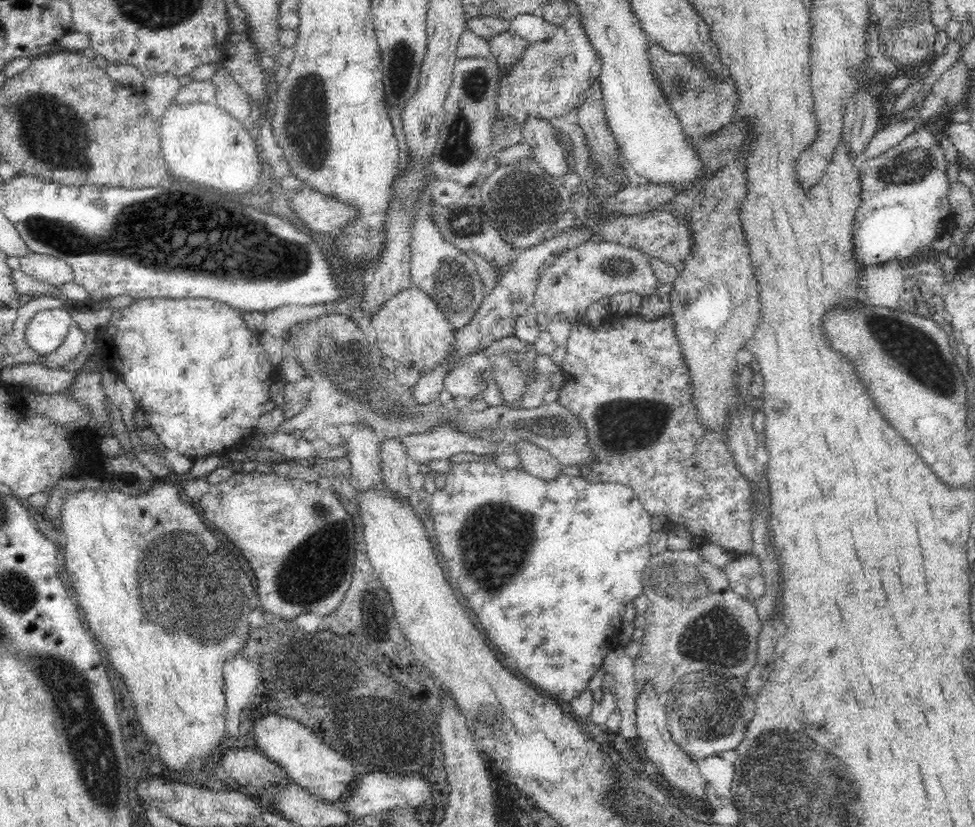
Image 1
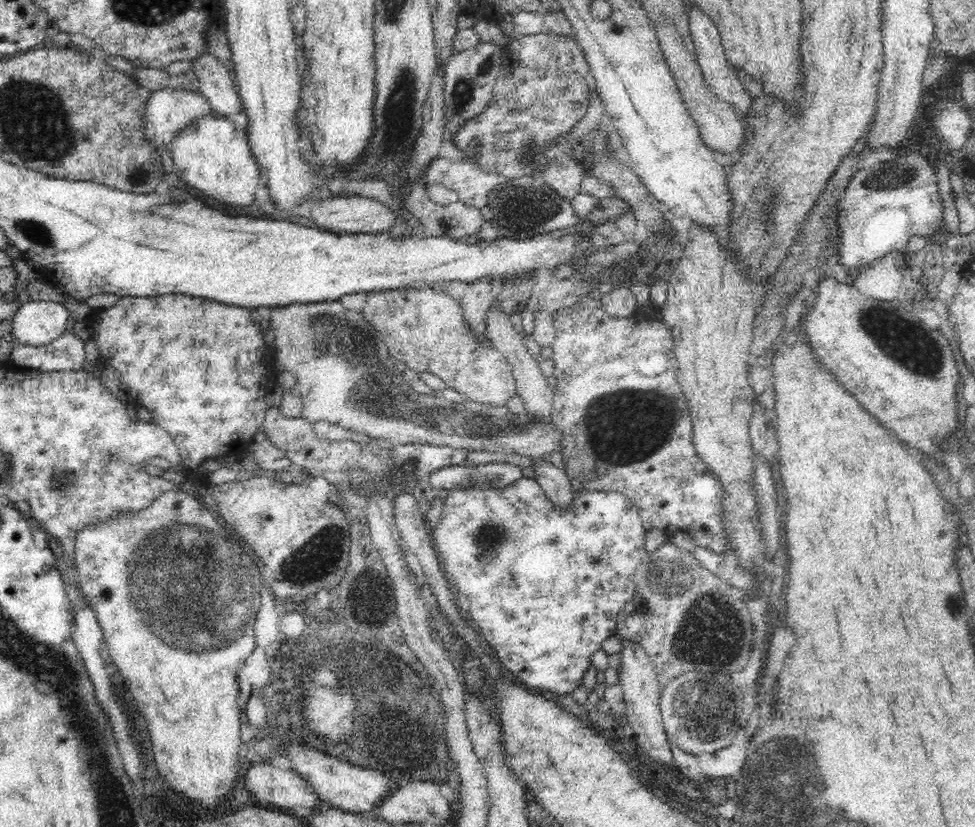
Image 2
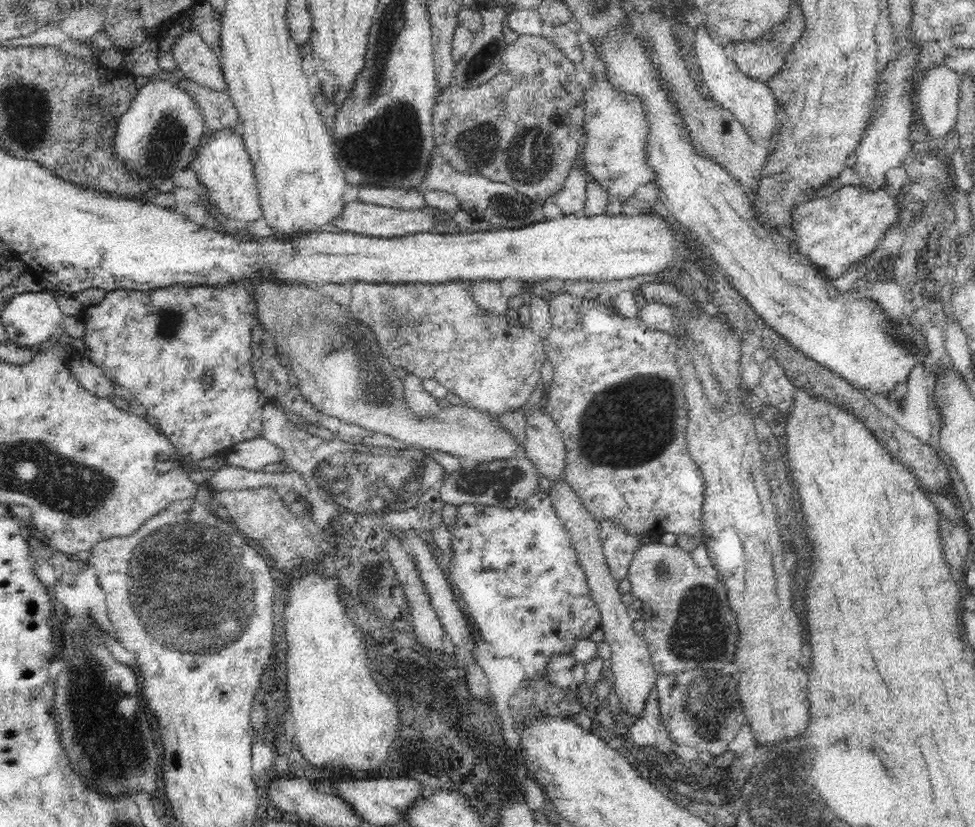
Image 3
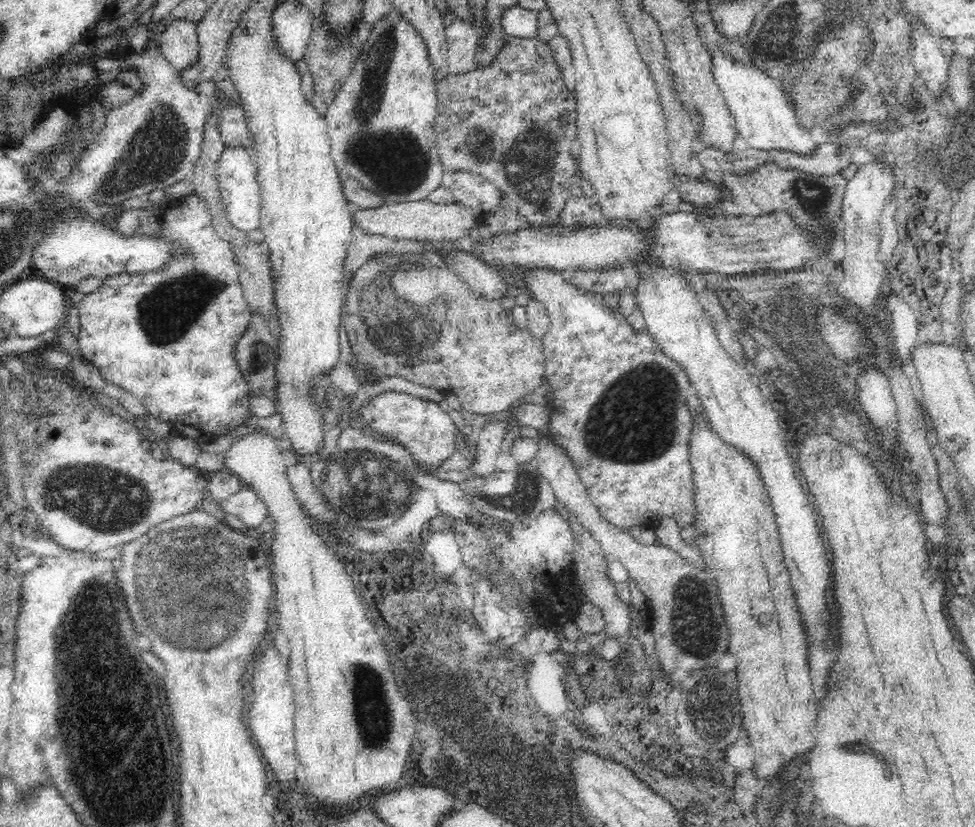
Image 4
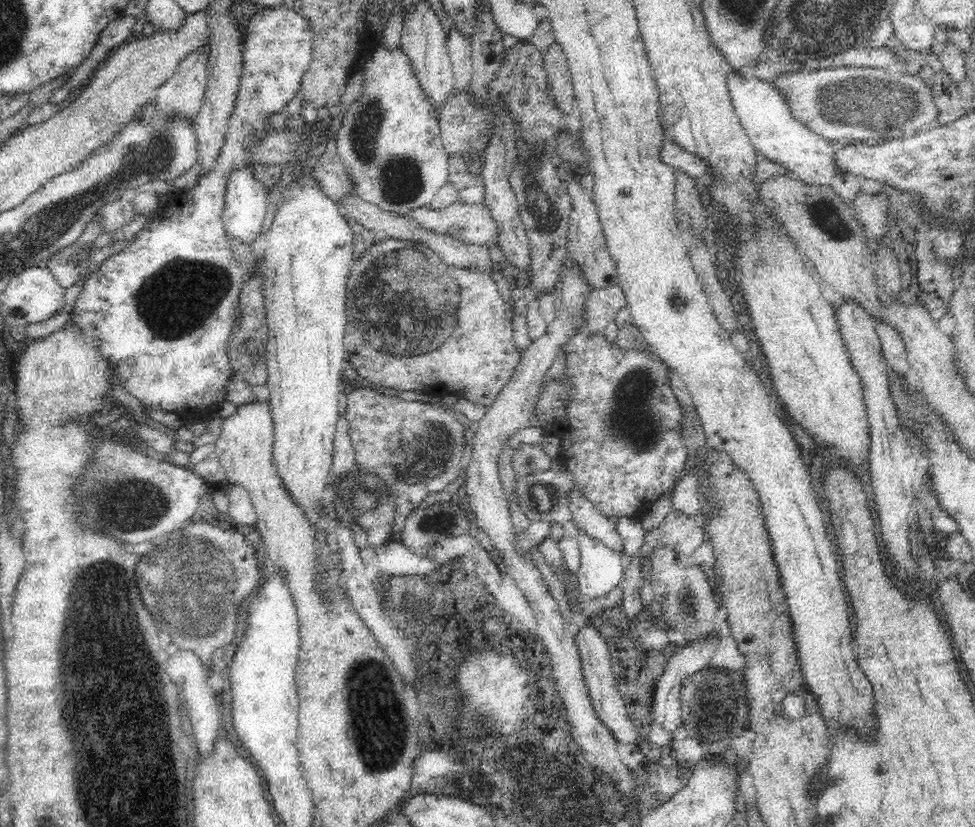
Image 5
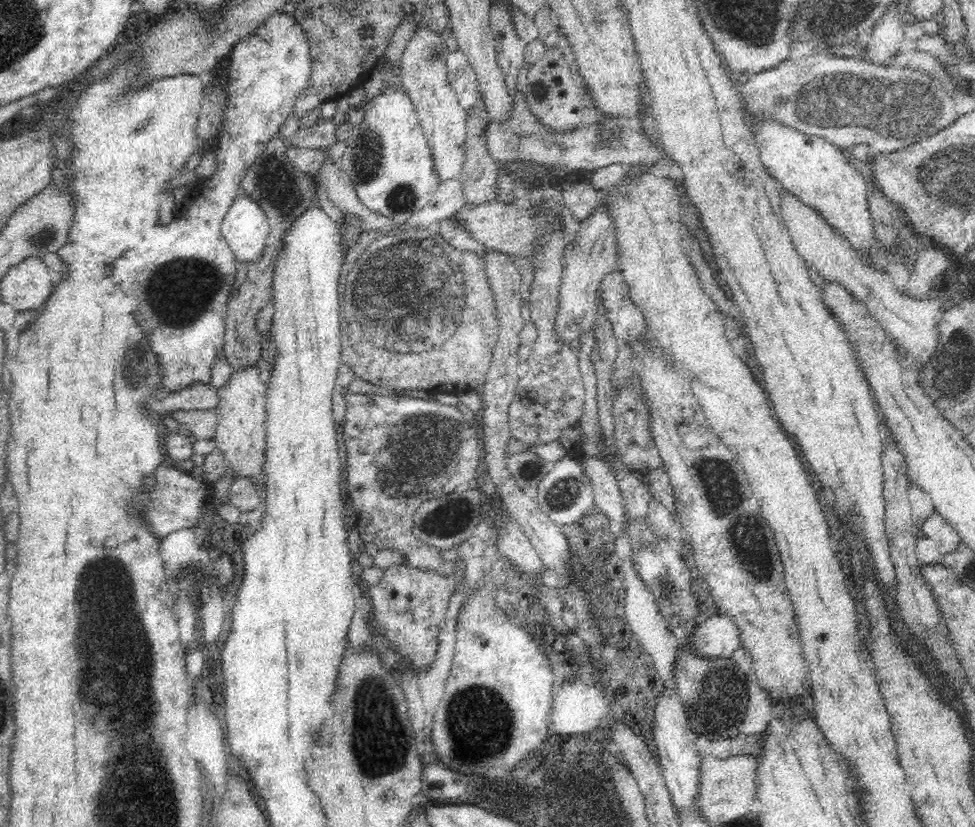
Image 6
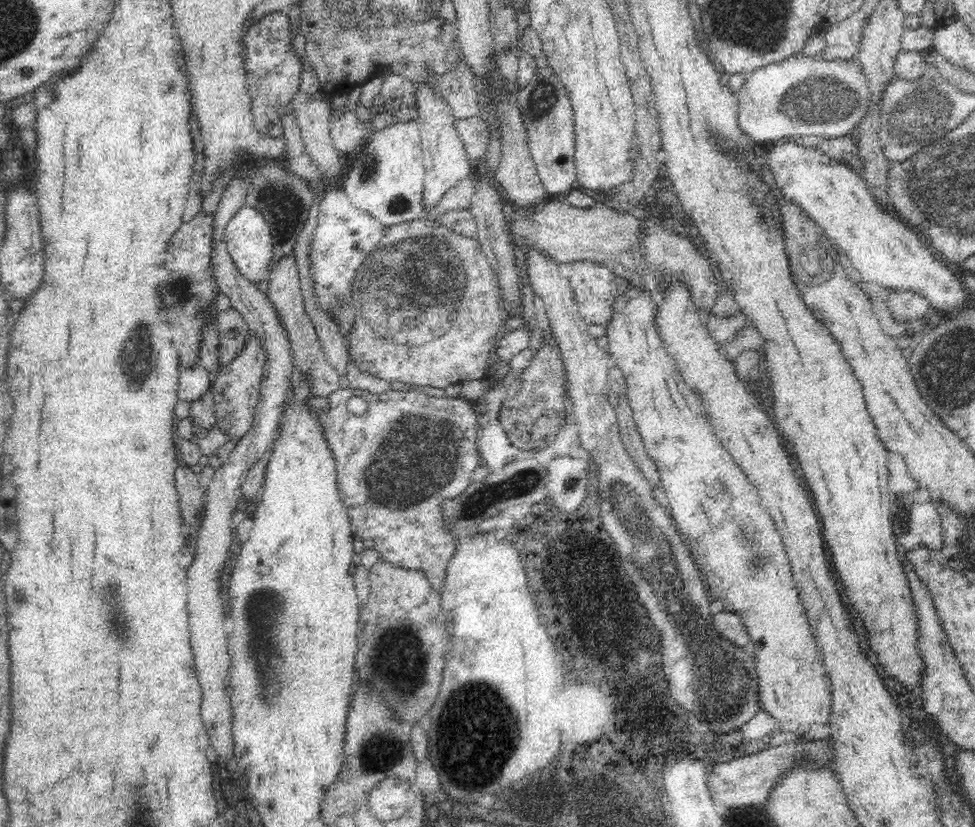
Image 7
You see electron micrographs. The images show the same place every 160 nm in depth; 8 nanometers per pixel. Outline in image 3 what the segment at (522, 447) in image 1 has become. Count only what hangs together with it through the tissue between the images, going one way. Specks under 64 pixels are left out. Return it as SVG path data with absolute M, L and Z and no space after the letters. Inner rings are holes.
M554 480L550 485L550 499L552 499L560 522L566 527L575 546L580 566L584 569L590 596L596 603L600 617L602 617L601 629L604 630L605 642L612 648L612 655L608 664L611 666L614 677L616 677L614 690L620 698L622 706L628 708L628 712L632 716L640 716L644 712L646 698L650 692L655 691L656 678L658 678L658 674L654 671L649 648L640 634L633 630L632 618L628 616L628 610L622 603L621 591L616 586L616 581L610 573L610 567L606 563L606 557L602 550L602 539L599 537L600 531L597 520L591 515L591 512L588 512L581 501L581 497L572 490L566 480Z

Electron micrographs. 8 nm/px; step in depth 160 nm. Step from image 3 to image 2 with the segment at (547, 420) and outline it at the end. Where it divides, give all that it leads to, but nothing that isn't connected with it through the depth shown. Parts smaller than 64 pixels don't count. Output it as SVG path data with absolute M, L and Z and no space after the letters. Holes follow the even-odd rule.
M492 302L486 311L485 323L488 339L512 365L512 372L515 373L517 380L517 394L522 397L526 411L531 413L534 418L551 418L550 413L553 410L553 390L555 387L548 385L547 377L540 370L539 360L532 357L532 354L528 352L528 349L522 343L523 337L514 329L510 315L500 311Z

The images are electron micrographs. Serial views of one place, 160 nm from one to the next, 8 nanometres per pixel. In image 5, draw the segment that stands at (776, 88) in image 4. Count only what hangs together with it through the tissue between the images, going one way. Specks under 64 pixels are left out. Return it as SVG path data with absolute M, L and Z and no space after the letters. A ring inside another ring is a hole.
M733 69L726 72L726 80L736 115L756 153L763 155L772 163L784 165L788 168L788 176L801 180L804 184L829 186L852 209L865 178L848 172L838 173L835 160L837 150L824 138L816 135L815 131L808 130L804 123L793 117L785 96L766 80L757 78L750 72Z

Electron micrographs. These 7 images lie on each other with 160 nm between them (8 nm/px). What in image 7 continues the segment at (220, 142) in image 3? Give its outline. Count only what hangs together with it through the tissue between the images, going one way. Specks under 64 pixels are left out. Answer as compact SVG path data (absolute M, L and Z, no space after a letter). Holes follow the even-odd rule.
M246 206L236 212L230 218L230 222L226 224L224 244L242 277L248 279L252 284L269 277L269 270L273 262L272 229L260 211Z

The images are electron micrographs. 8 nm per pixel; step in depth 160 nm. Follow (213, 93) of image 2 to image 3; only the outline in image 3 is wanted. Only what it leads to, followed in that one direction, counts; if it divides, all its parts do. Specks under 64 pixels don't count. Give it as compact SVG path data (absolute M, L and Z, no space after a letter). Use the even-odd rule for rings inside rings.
M194 27L176 37L171 55L182 76L214 91L226 90L219 52L208 46Z

